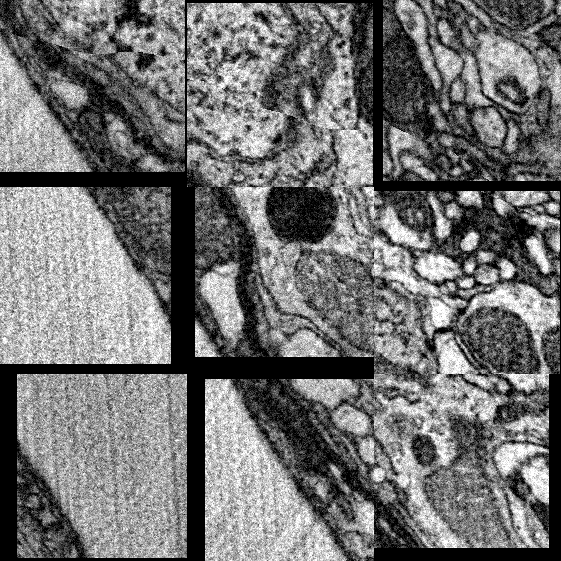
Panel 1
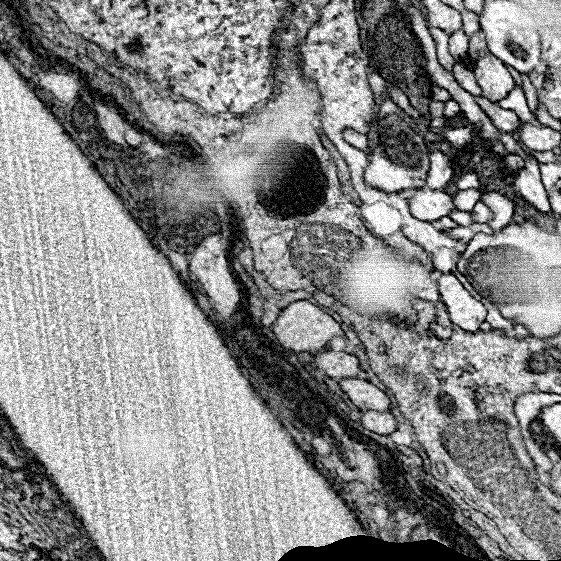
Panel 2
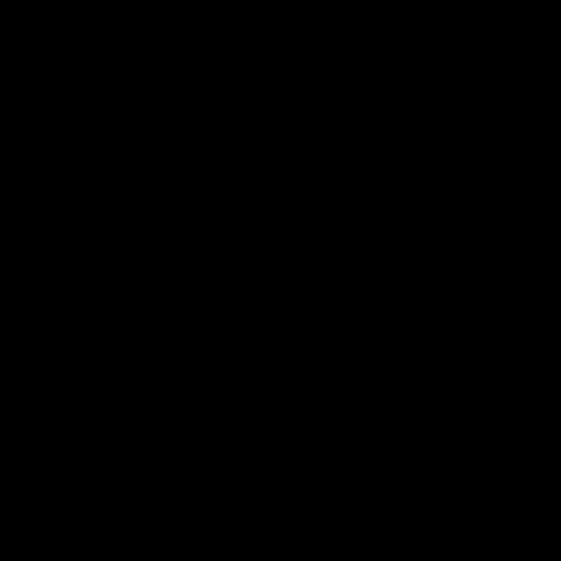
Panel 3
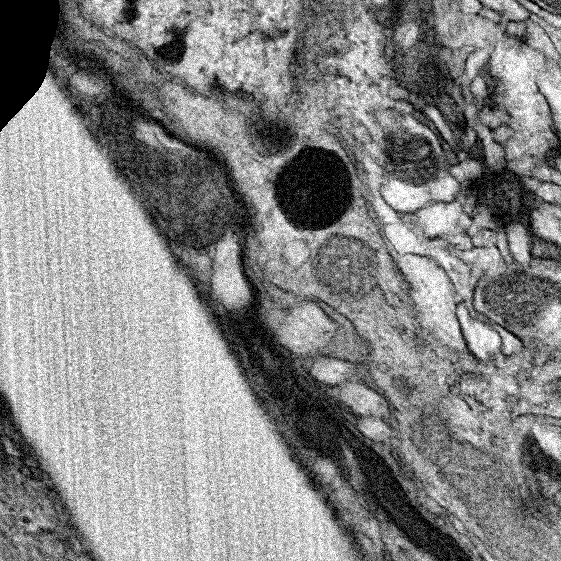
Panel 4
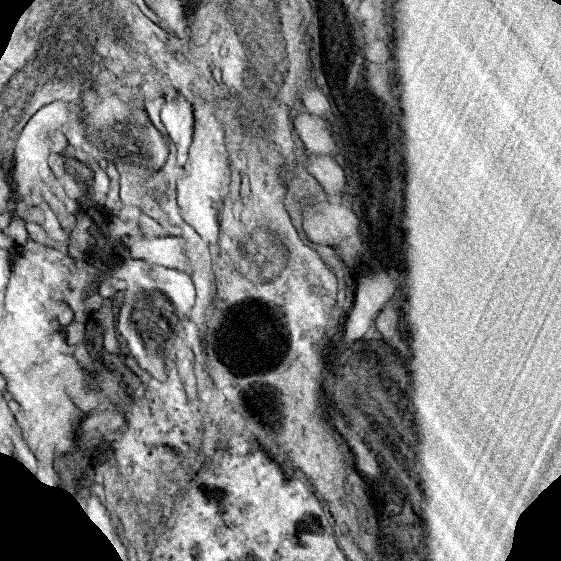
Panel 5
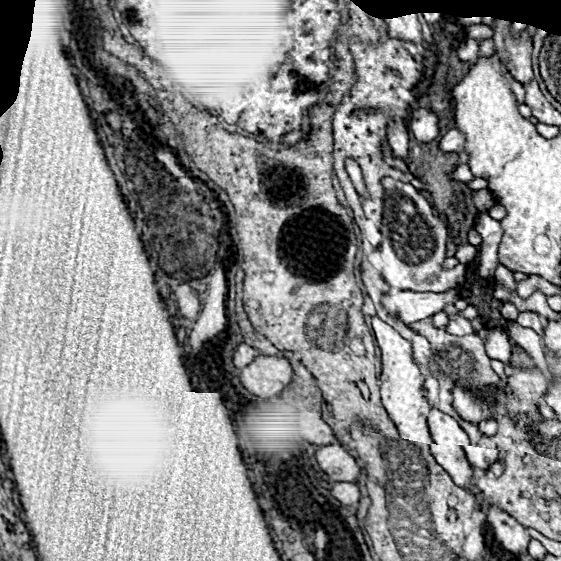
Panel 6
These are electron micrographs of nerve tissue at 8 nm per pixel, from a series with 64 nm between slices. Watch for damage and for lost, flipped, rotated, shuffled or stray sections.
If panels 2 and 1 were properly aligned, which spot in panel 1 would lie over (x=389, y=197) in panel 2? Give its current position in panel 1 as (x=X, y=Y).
(x=388, y=251)

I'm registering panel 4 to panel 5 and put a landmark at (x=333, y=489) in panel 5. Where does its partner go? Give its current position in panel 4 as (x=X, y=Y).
(x=167, y=94)

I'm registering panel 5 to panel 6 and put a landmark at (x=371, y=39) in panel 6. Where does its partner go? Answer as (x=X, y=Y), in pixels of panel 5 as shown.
(x=138, y=520)

